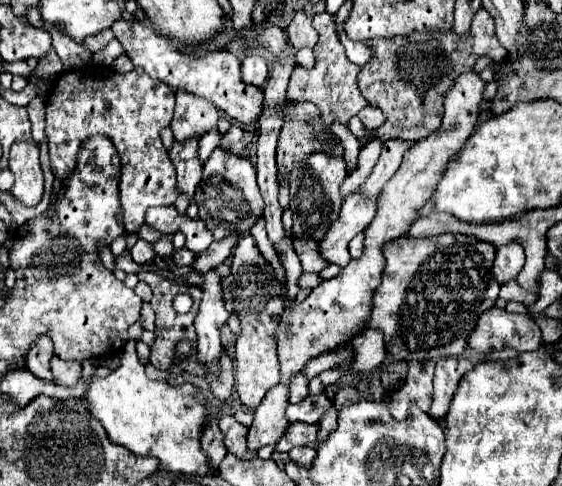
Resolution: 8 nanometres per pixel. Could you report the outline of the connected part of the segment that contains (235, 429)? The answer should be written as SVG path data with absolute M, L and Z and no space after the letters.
M221 416L219 420L219 428L225 436L225 446L229 452L233 452L235 456L241 456L241 458L255 458L257 452L251 452L247 448L247 432L249 428L239 424L233 416Z

